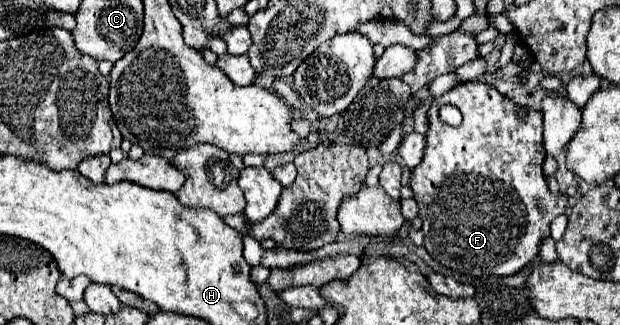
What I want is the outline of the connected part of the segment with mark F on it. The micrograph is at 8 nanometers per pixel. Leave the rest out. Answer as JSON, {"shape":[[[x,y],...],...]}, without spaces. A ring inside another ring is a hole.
{"shape":[[[480,81],[458,83],[454,89],[434,99],[428,109],[426,155],[410,175],[410,189],[420,205],[418,217],[422,219],[426,251],[452,271],[472,277],[508,277],[518,273],[536,257],[540,241],[550,237],[550,219],[564,213],[568,197],[564,193],[558,197],[552,195],[542,173],[542,163],[546,159],[546,151],[542,147],[542,113],[526,109],[528,115],[518,117],[518,109],[520,107],[514,101],[498,93],[492,85]],[[442,105],[456,105],[464,117],[462,125],[446,125],[438,115]]]}

